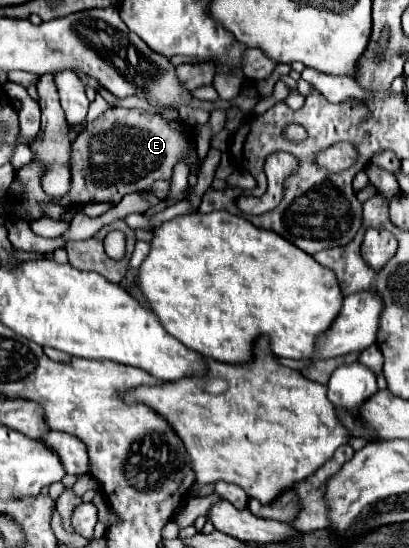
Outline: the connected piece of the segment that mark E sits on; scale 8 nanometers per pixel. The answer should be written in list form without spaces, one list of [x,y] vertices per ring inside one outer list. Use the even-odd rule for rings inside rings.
[[[113,107],[107,109],[105,113],[101,113],[95,121],[89,123],[89,127],[83,129],[83,133],[71,143],[71,189],[69,193],[65,193],[63,197],[47,197],[47,193],[43,193],[41,187],[41,177],[47,171],[45,165],[41,165],[41,161],[31,161],[31,165],[25,165],[23,169],[17,171],[17,179],[23,185],[23,197],[19,199],[19,203],[25,211],[31,216],[31,221],[37,221],[41,217],[45,217],[45,205],[53,203],[53,205],[61,205],[61,207],[69,207],[73,205],[73,209],[79,209],[85,203],[119,203],[123,195],[127,193],[135,193],[135,191],[145,191],[153,181],[157,179],[171,179],[173,167],[179,161],[187,161],[189,165],[193,165],[197,161],[197,157],[193,155],[193,137],[187,133],[189,129],[171,129],[169,123],[157,115],[157,113],[149,113],[149,111],[139,111],[139,109],[123,109],[123,107]]]

